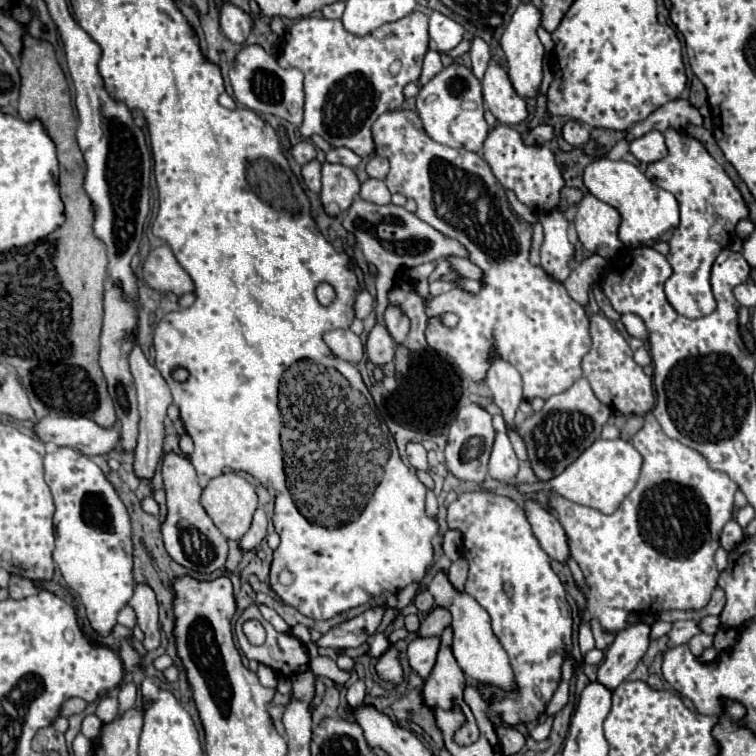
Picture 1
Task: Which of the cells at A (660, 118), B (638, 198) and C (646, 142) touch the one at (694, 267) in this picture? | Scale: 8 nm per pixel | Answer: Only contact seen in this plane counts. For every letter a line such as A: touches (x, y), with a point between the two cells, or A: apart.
A: touches (675, 129)
B: touches (660, 186)
C: touches (666, 149)

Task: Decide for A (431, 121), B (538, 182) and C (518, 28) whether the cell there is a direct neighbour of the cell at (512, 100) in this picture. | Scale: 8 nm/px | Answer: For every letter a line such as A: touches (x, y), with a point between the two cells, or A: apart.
A: touches (482, 95)
B: touches (508, 124)
C: touches (512, 84)

